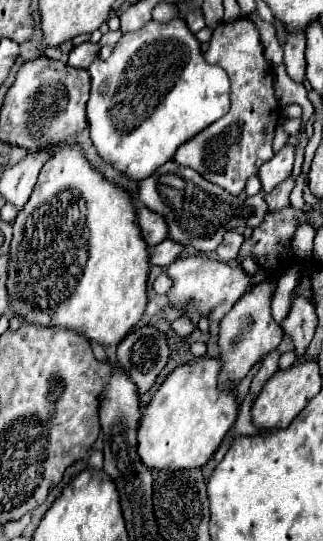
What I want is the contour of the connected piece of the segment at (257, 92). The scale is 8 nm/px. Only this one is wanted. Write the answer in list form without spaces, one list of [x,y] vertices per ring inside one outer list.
[[[248,18],[220,22],[214,28],[210,48],[204,56],[206,62],[222,66],[230,78],[230,112],[184,142],[176,150],[174,162],[196,170],[204,180],[228,190],[232,196],[238,196],[244,192],[248,178],[274,156],[272,140],[276,122],[280,118],[280,106],[272,88],[272,68],[264,58],[258,28]]]

